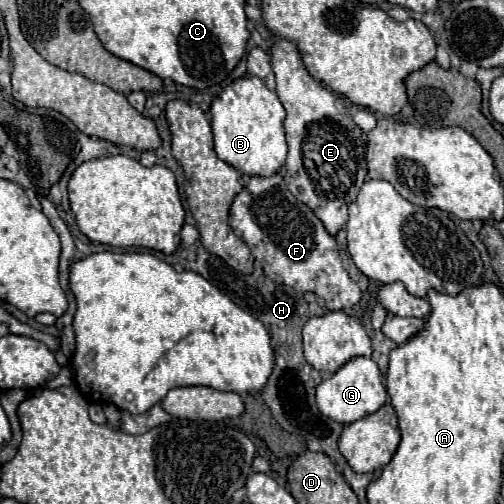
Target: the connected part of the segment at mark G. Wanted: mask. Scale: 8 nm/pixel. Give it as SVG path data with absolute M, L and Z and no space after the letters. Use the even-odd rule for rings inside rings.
M354 357L344 363L332 377L324 379L316 387L316 403L322 415L348 425L366 415L376 413L386 403L386 387L382 383L382 373L370 357Z

